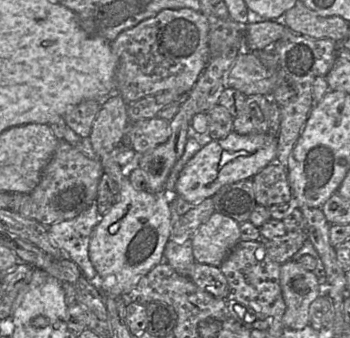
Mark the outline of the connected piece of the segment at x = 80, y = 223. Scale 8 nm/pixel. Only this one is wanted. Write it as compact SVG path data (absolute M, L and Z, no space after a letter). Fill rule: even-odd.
M94 202L75 218L53 223L47 228L50 241L69 254L70 260L76 263L88 280L97 275L89 259L89 243L90 235L101 217Z

